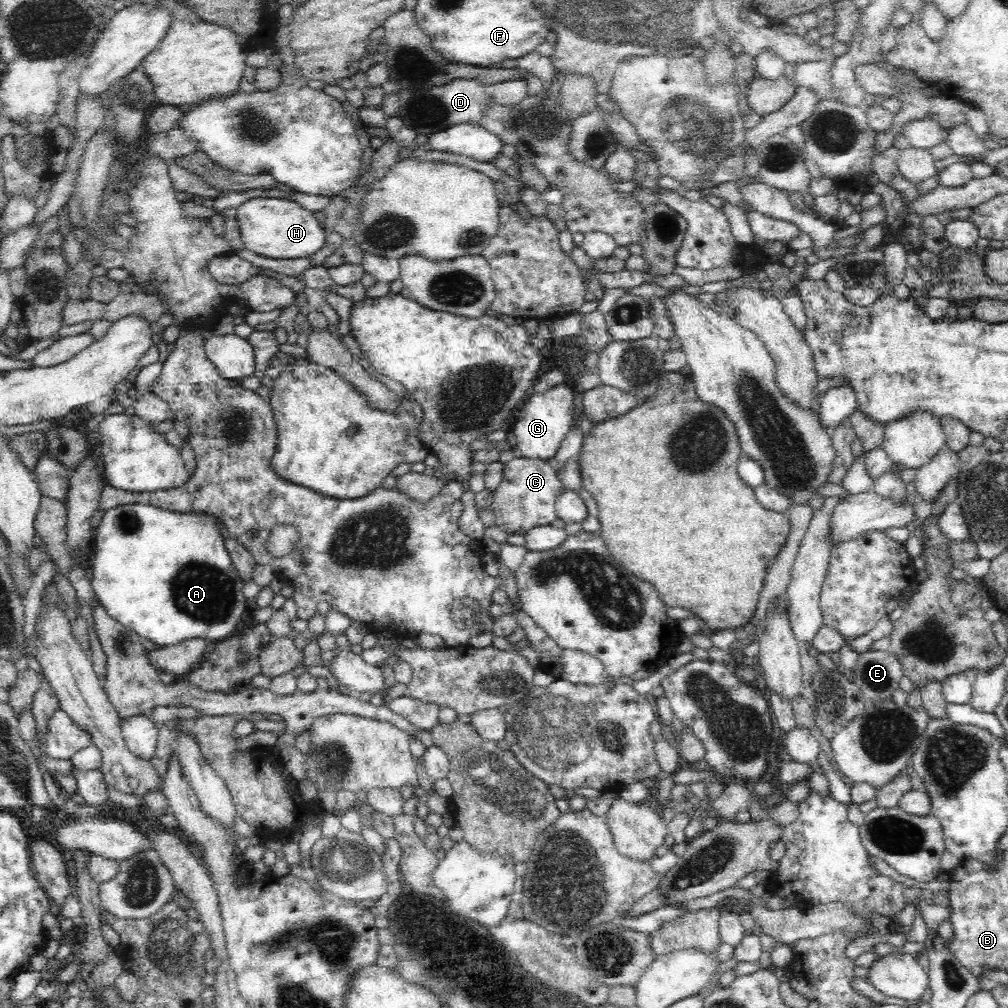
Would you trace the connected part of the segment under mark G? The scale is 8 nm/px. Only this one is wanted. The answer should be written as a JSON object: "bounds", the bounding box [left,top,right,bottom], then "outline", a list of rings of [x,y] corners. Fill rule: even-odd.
{"bounds":[510,382,574,461],"outline":[[[566,382],[557,384],[541,394],[530,393],[510,430],[514,432],[516,447],[511,449],[515,456],[552,461],[564,437],[574,424],[574,389]]]}

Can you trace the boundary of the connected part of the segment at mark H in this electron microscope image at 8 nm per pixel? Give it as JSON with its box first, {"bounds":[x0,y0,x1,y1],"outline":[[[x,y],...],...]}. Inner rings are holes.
{"bounds":[235,197,326,259],"outline":[[[257,197],[245,201],[237,208],[235,217],[240,227],[244,247],[269,259],[308,258],[318,252],[326,242],[324,228],[314,213],[296,201],[288,199]]]}

